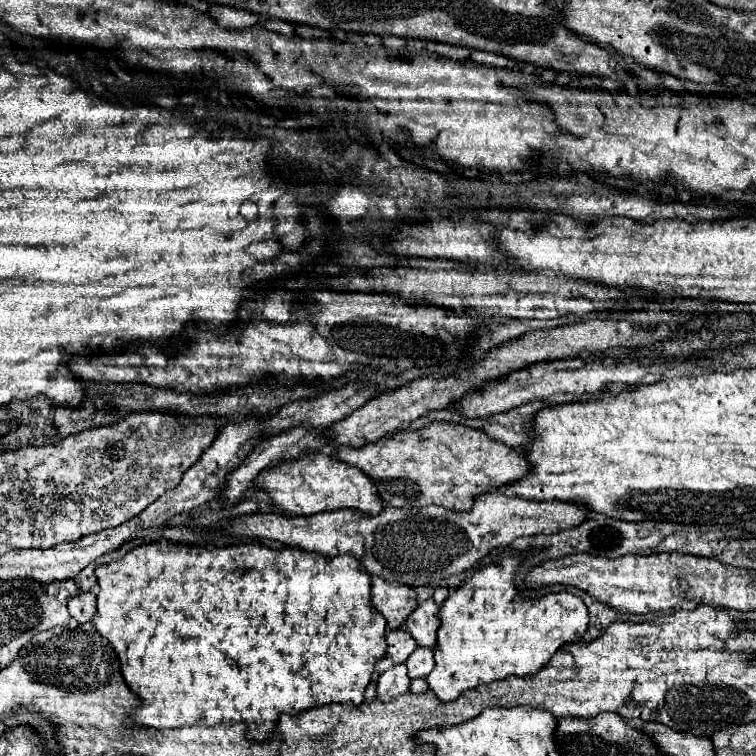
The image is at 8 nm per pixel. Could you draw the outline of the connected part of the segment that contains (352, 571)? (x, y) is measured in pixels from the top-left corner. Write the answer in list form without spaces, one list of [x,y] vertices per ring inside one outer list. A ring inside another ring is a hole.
[[[158,540],[136,546],[124,558],[96,568],[96,578],[100,594],[96,598],[96,614],[92,618],[92,624],[112,644],[122,664],[122,676],[126,686],[142,700],[142,706],[132,712],[132,718],[136,720],[136,724],[144,724],[148,728],[178,728],[184,724],[216,726],[246,722],[248,738],[262,742],[274,730],[280,714],[296,716],[304,710],[334,702],[352,702],[354,706],[360,706],[364,702],[364,690],[374,672],[374,664],[386,654],[386,622],[384,618],[380,618],[378,612],[372,610],[370,576],[364,570],[362,562],[350,554],[330,558],[288,546],[282,550],[272,550],[262,544],[238,544],[228,548],[208,549],[201,546],[172,546],[166,540]]]

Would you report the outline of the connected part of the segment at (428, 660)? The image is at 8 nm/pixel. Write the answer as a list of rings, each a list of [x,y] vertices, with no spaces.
[[[416,648],[410,658],[406,660],[408,676],[414,678],[426,678],[434,668],[434,652],[430,648]]]

